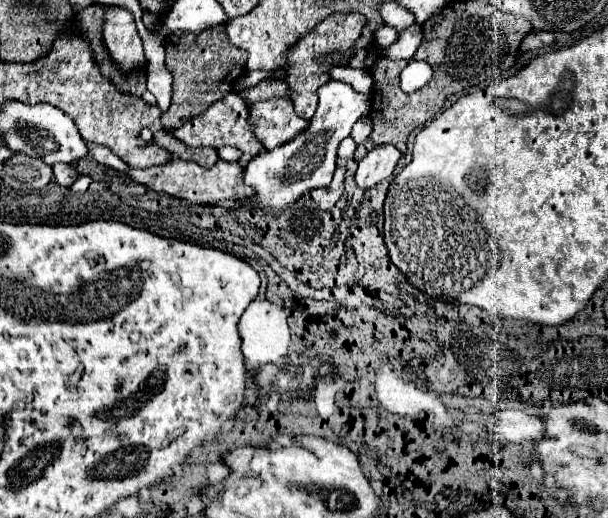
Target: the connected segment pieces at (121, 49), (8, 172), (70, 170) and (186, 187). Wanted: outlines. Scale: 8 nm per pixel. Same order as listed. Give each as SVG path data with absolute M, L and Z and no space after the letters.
M112 7L108 11L104 23L104 43L124 73L132 73L132 69L146 61L134 17L122 7Z
M24 153L12 155L2 169L2 179L16 191L42 189L52 179L52 167L40 159L32 159Z
M58 163L58 165L54 165L54 179L56 179L58 185L70 187L78 179L78 173L76 173L76 169L72 165Z
M174 157L170 163L160 167L130 169L128 175L136 183L142 183L152 191L166 193L170 197L178 197L188 203L200 203L200 205L216 205L220 201L238 201L238 199L244 199L244 195L248 197L252 193L252 187L246 187L242 181L242 167L238 163L226 163L222 159L212 169L204 169L192 161L182 161Z

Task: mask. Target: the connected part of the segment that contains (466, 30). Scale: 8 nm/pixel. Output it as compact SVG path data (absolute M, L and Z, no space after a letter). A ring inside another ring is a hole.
M454 1L448 3L442 13L430 17L422 25L422 43L412 59L376 59L370 67L374 79L372 91L372 111L370 119L374 123L370 139L380 143L390 143L406 153L406 141L412 131L424 127L446 101L460 97L470 89L484 89L486 85L512 77L516 73L516 61L520 55L522 39L532 33L532 23L520 15L500 13L492 9L488 1ZM410 61L426 61L434 69L434 77L428 85L414 93L404 93L400 89L400 71Z

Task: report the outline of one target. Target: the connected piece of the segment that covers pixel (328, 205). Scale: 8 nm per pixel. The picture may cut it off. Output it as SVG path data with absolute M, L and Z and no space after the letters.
M338 167L338 169L336 169L336 173L334 173L332 183L330 183L328 187L312 189L312 191L310 191L312 199L316 201L316 205L318 205L320 209L330 211L330 209L338 203L338 199L340 199L340 197L342 197L342 193L344 193L344 173L346 173L346 169Z

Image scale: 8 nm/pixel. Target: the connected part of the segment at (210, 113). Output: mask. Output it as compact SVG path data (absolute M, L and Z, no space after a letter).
M230 92L222 100L216 101L216 105L210 105L200 117L194 117L192 121L186 121L184 127L174 129L174 137L184 141L186 145L210 145L214 149L230 145L240 149L246 155L256 157L264 149L264 145L256 141L248 113L250 113L250 107L246 105L246 101L238 93Z

